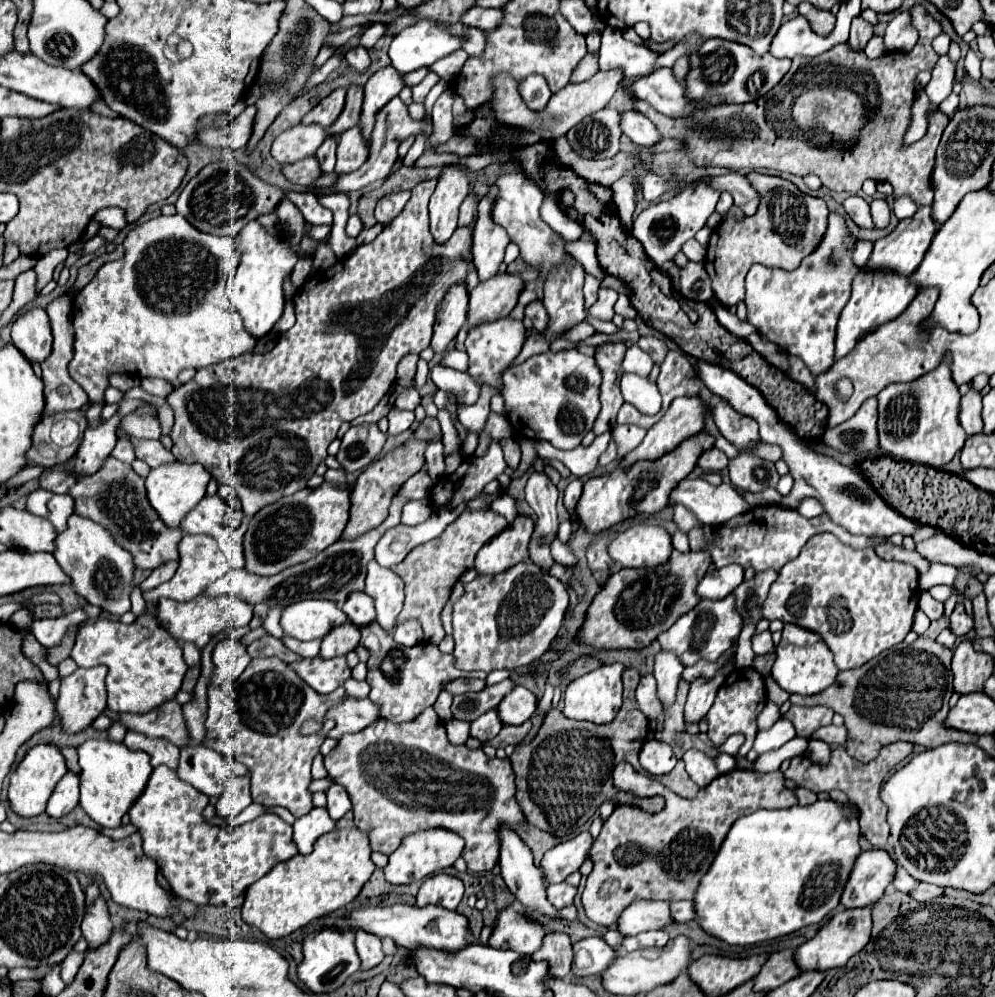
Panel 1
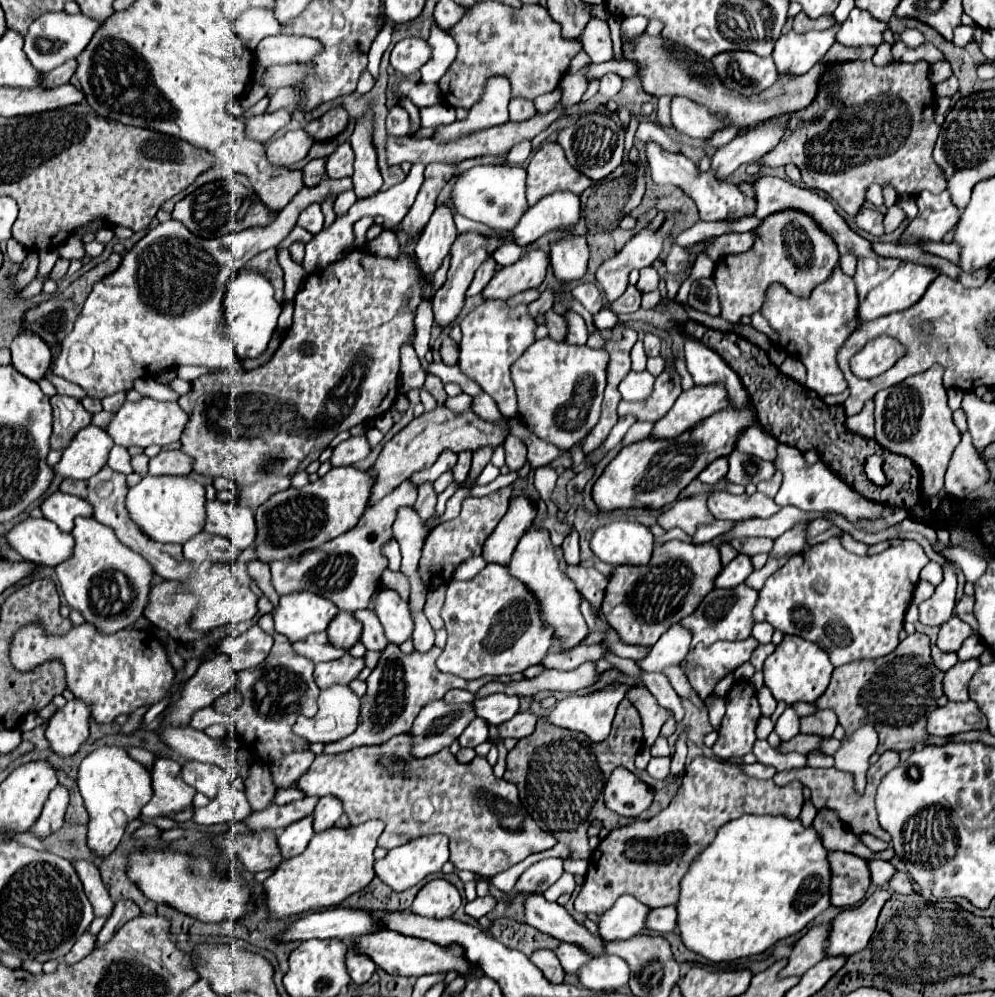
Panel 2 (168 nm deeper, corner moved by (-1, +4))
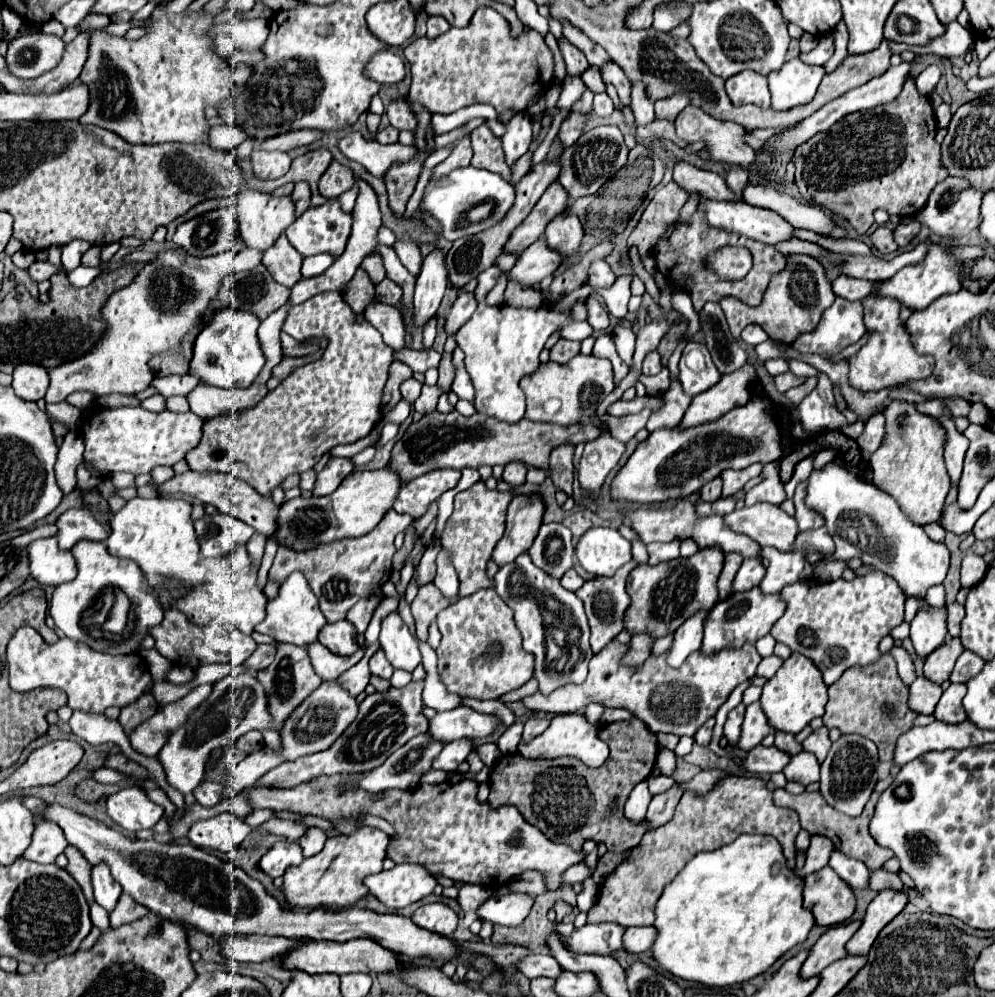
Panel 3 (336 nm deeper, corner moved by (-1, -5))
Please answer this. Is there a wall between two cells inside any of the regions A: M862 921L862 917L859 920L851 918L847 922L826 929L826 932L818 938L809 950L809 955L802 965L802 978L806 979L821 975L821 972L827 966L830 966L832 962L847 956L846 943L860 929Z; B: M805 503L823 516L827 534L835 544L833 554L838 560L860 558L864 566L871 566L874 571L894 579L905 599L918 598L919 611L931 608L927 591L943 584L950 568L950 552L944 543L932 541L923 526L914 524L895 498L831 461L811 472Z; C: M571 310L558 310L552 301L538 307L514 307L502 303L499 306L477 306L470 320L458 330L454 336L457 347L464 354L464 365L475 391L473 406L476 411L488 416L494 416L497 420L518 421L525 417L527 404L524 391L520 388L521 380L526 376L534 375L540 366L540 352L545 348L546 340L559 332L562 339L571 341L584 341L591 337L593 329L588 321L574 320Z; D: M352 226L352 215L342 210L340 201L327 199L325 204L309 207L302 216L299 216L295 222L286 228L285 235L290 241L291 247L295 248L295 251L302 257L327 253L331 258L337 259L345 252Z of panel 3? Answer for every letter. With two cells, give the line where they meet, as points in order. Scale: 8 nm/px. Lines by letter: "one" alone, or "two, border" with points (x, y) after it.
A: one
B: one
C: one
D: one

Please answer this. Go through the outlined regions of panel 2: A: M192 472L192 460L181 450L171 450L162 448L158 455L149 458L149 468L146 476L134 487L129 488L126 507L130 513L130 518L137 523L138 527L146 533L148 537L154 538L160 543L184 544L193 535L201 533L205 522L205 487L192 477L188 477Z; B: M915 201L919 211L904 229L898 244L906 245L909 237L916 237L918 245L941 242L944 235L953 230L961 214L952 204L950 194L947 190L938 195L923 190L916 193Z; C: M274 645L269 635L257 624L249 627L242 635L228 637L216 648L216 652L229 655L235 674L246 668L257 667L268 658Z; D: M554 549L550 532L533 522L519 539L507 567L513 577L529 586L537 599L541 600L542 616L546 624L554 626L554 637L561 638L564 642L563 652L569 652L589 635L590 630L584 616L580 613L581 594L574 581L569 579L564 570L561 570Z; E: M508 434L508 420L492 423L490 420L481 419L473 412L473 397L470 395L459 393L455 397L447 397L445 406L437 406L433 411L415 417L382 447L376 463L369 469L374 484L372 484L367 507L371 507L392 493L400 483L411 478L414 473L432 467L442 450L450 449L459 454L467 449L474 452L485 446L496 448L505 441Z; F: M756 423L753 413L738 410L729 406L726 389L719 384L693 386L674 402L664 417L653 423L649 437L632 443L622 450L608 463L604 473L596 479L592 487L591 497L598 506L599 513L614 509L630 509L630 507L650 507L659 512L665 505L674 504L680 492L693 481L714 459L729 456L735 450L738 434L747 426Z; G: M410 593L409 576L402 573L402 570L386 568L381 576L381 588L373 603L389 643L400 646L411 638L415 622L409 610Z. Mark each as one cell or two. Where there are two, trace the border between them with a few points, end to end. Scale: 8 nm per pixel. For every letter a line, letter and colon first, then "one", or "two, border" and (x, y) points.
A: two, border (147, 474), (167, 474), (187, 475)
B: one
C: one
D: one
E: two, border (444, 406), (455, 413), (461, 413), (465, 410), (472, 411)
F: two, border (728, 407), (710, 414), (678, 436), (670, 438), (653, 438), (649, 436)
G: two, border (381, 586), (392, 587), (408, 603)

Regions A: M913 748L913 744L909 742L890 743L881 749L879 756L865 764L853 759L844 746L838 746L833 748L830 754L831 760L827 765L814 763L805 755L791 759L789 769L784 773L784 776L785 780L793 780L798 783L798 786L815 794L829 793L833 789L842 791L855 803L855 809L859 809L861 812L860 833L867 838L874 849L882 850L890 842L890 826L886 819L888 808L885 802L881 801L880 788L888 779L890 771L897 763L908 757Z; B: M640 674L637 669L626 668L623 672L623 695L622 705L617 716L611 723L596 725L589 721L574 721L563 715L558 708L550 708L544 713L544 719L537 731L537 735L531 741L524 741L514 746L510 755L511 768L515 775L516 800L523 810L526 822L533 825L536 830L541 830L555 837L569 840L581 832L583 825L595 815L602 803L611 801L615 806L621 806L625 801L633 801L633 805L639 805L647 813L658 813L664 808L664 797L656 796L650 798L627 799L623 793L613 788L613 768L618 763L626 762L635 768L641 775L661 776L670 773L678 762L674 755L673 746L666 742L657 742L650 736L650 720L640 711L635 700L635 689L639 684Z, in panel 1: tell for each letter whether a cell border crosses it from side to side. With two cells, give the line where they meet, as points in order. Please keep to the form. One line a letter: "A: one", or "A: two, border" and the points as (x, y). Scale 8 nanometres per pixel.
A: one
B: two, border (650, 736), (642, 743), (638, 755), (640, 766), (648, 774)

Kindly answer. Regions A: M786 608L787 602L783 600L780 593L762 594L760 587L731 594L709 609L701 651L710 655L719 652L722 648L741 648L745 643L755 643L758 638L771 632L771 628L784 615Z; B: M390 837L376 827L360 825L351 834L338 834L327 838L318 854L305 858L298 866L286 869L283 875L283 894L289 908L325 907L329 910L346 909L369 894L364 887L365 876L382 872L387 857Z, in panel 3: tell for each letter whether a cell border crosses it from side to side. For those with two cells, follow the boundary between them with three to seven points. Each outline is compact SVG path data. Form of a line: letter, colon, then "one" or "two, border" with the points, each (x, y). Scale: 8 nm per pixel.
A: one
B: one

